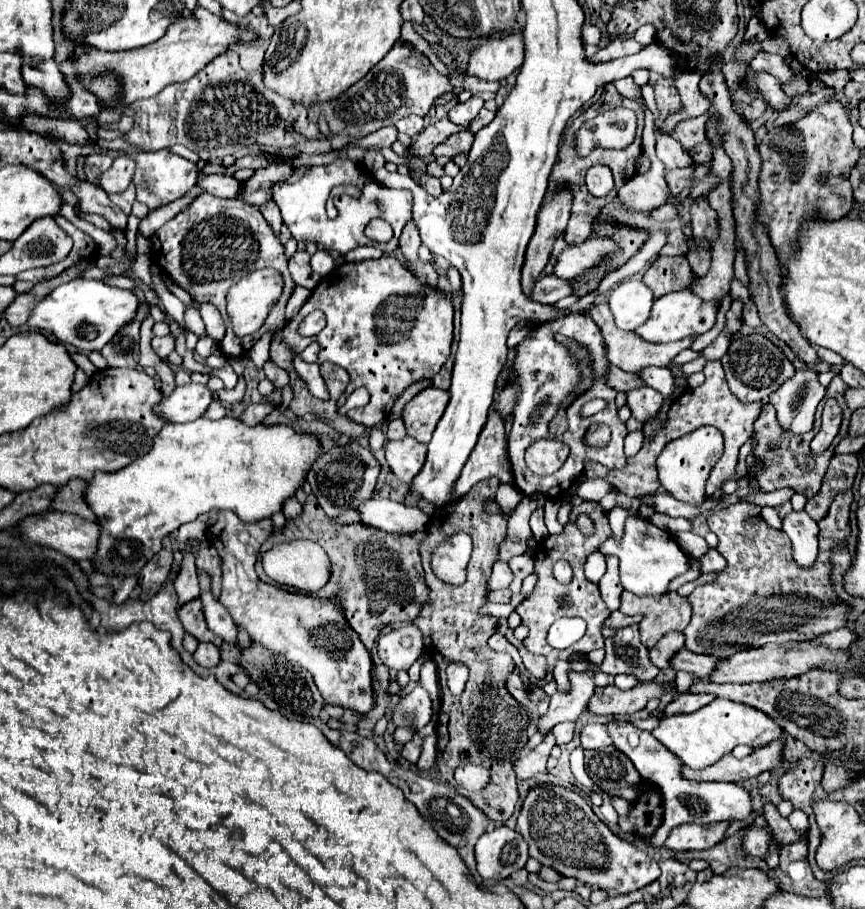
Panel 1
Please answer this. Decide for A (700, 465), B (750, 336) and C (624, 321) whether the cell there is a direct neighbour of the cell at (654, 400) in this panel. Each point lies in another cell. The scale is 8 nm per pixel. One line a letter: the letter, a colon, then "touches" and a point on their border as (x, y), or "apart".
A: apart
B: apart
C: apart

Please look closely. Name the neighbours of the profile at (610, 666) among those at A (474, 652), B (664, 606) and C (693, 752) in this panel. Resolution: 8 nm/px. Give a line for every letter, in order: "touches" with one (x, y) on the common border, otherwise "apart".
A: apart
B: touches (640, 637)
C: apart

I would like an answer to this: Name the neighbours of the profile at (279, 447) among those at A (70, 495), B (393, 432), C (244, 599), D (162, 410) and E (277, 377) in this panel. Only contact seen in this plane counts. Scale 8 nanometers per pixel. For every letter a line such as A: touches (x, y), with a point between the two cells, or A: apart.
A: touches (87, 503)
B: apart
C: touches (241, 519)
D: touches (184, 421)
E: apart

